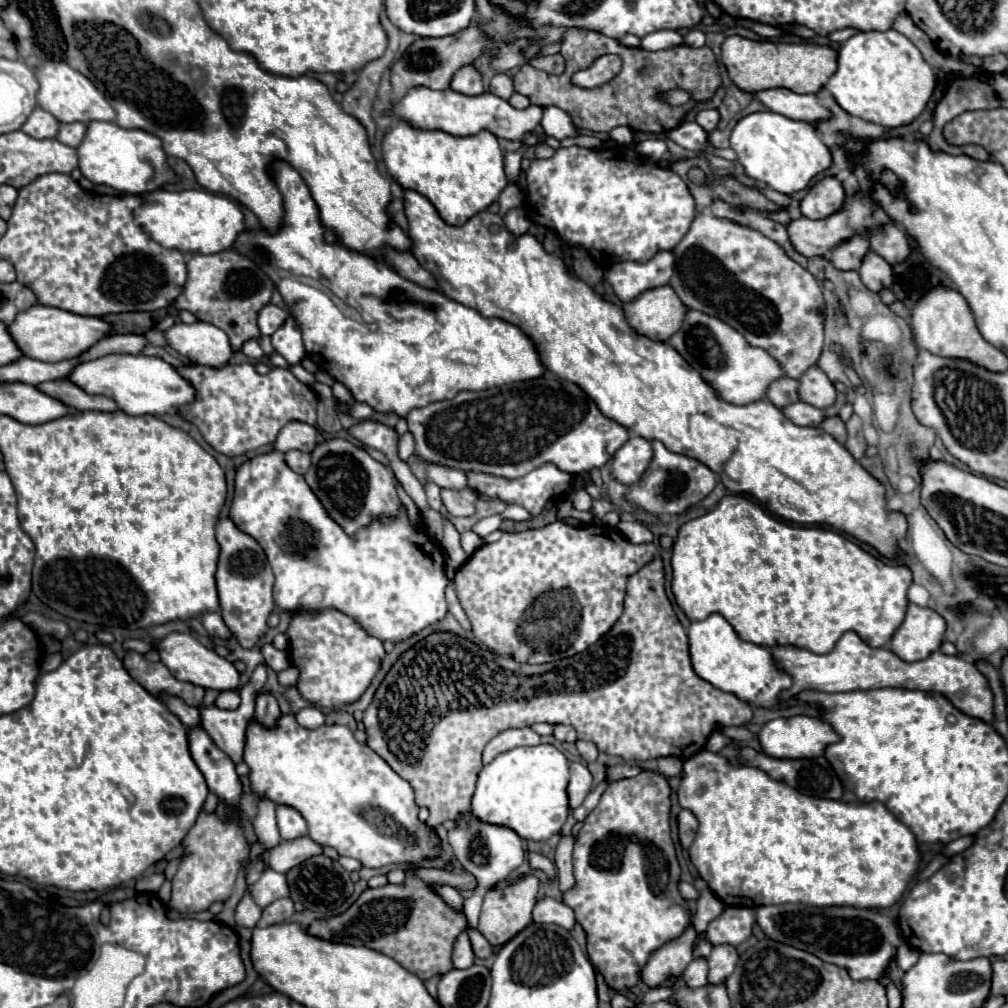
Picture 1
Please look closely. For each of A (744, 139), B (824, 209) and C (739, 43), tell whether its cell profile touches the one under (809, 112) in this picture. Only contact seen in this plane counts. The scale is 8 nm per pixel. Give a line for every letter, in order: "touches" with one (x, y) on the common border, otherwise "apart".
A: touches (788, 116)
B: apart
C: touches (785, 88)

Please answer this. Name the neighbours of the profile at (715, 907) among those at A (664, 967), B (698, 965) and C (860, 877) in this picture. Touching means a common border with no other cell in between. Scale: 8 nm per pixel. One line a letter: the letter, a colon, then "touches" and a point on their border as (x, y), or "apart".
A: touches (694, 928)
B: apart
C: touches (711, 888)

